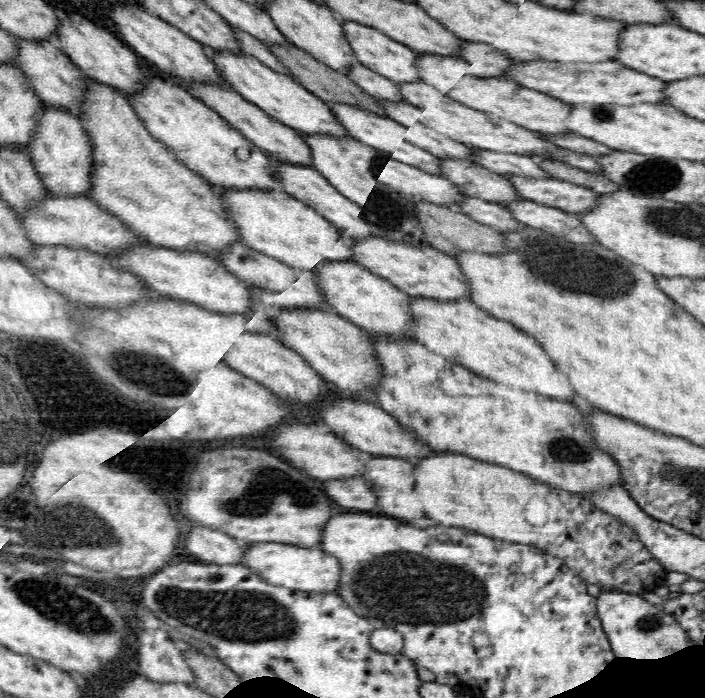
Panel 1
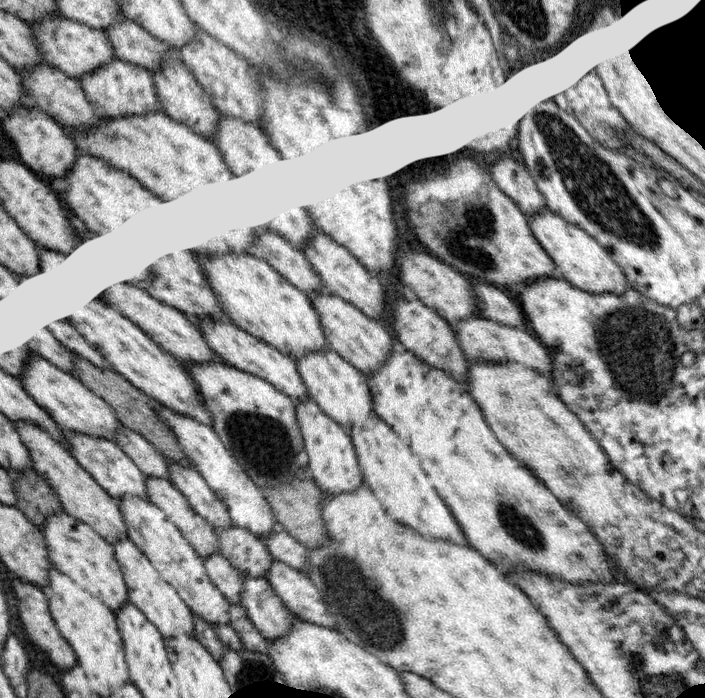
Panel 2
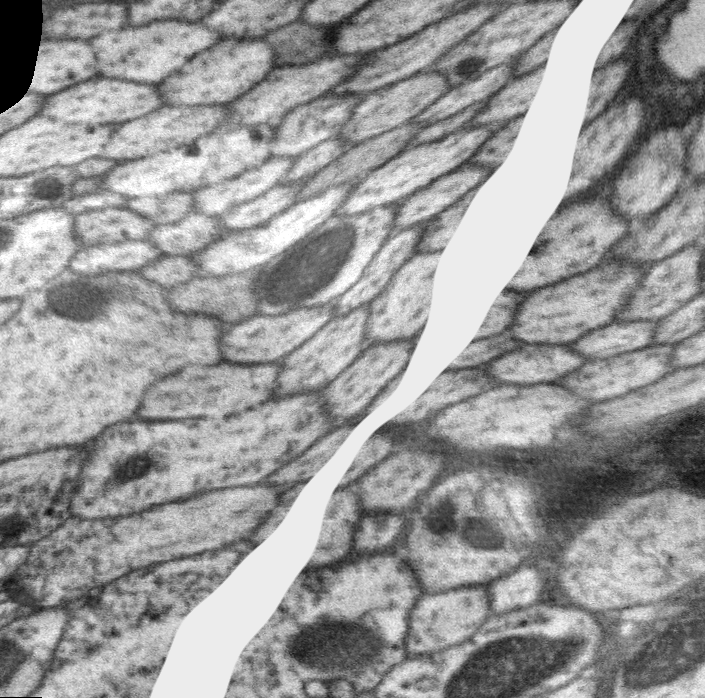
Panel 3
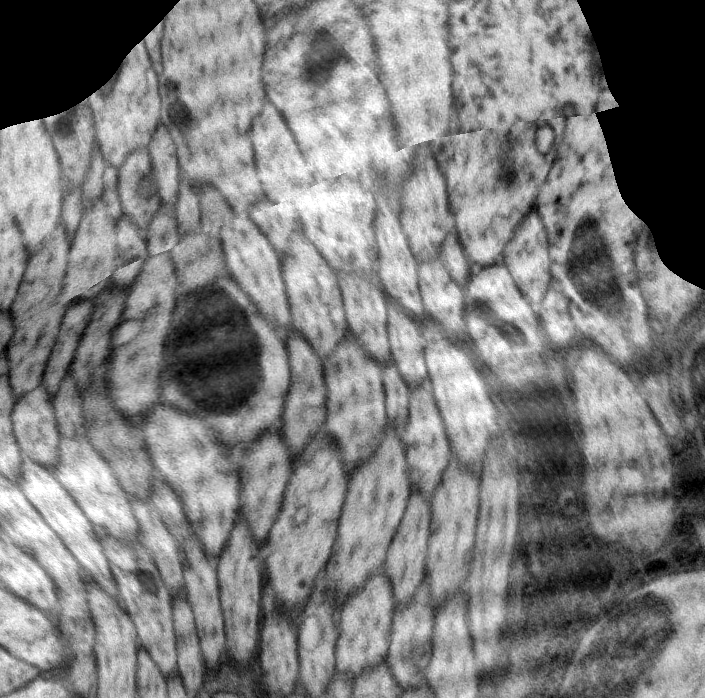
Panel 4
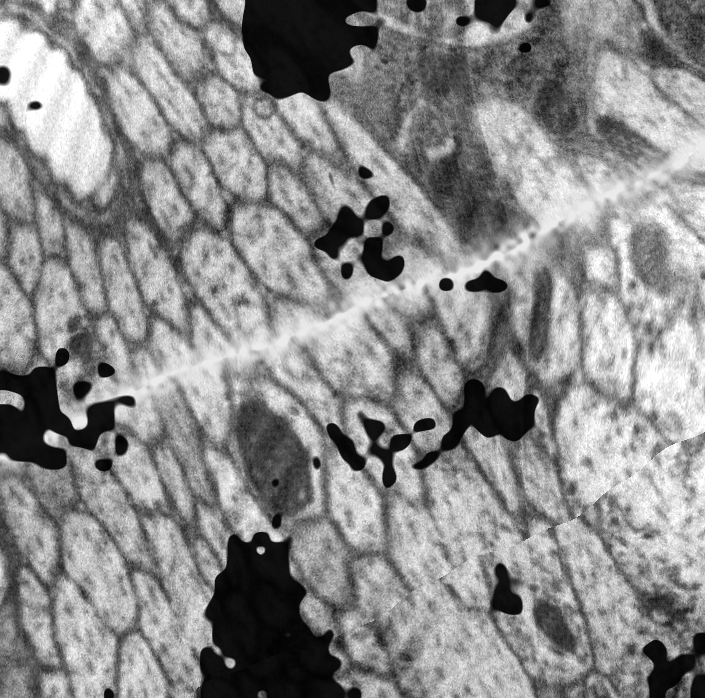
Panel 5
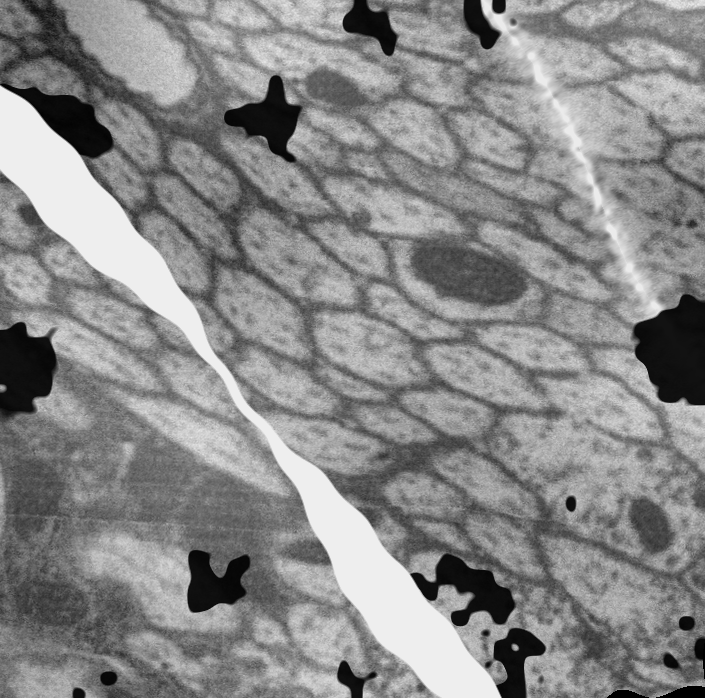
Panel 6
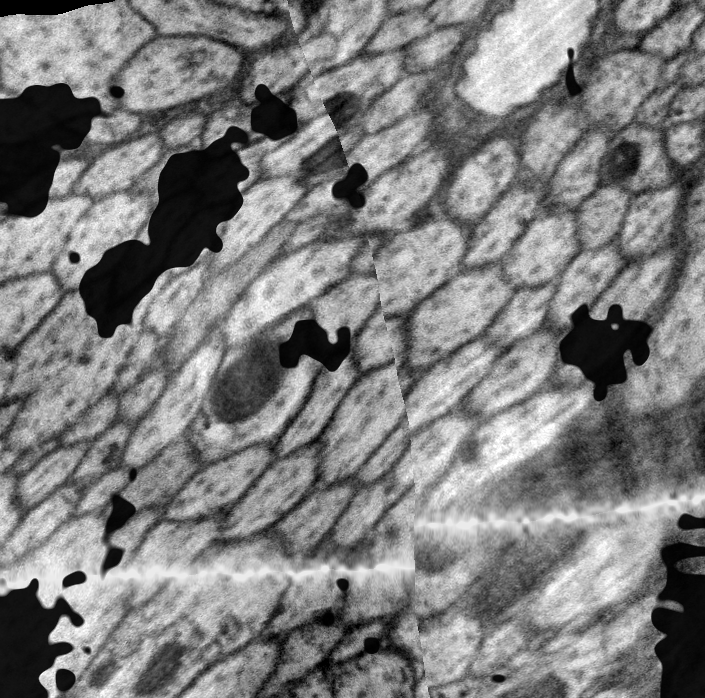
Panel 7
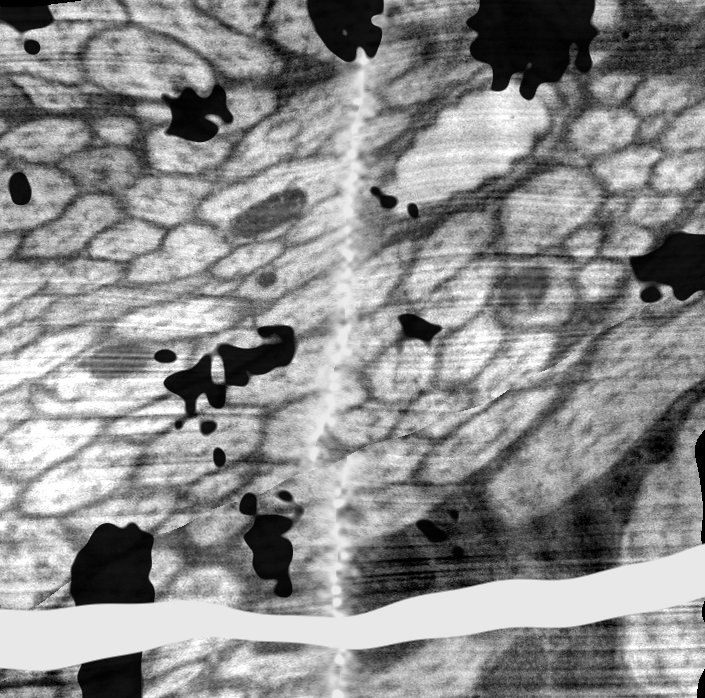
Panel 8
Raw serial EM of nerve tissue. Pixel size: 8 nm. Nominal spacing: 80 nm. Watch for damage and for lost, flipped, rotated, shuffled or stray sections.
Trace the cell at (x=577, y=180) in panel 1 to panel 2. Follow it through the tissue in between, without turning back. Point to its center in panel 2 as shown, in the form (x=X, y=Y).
(x=251, y=638)

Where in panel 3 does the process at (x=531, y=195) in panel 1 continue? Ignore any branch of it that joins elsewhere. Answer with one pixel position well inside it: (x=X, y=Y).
(x=104, y=226)

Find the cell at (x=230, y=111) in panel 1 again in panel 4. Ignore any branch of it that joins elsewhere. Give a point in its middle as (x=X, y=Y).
(x=267, y=473)

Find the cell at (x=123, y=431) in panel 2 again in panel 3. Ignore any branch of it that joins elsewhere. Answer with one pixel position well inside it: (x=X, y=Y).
(x=319, y=158)

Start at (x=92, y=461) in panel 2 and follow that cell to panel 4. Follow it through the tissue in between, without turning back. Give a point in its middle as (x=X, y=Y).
(x=35, y=429)

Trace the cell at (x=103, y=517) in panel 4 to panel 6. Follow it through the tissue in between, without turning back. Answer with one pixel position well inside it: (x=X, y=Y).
(x=406, y=126)

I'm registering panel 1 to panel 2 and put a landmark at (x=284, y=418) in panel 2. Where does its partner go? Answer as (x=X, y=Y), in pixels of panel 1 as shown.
(x=370, y=237)

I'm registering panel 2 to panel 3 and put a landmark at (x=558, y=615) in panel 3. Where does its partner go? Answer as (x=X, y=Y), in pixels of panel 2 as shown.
(x=534, y=152)

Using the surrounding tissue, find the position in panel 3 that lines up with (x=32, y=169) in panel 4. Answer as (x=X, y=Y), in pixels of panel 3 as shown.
(x=23, y=155)

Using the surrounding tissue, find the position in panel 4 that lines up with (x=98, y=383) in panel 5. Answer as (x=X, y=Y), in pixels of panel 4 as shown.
(x=108, y=505)

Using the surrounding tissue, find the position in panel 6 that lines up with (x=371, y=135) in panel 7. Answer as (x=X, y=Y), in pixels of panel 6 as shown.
(x=305, y=125)

